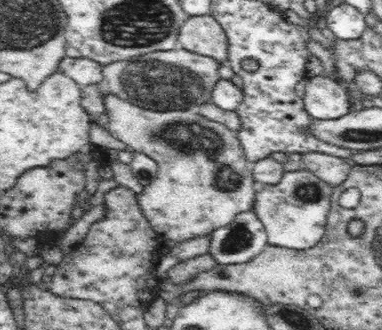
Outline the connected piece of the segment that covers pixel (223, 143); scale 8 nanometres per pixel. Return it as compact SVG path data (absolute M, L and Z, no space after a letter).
M113 93L104 96L104 107L109 120L105 127L106 131L115 139L125 143L132 152L149 156L157 162L159 169L157 177L137 195L137 200L140 200L141 211L153 230L162 234L167 240L180 243L195 236L211 234L214 230L231 224L239 213L252 210L256 201L256 192L253 188L255 180L251 163L245 157L237 132L201 116L194 108L170 111L145 110Z

